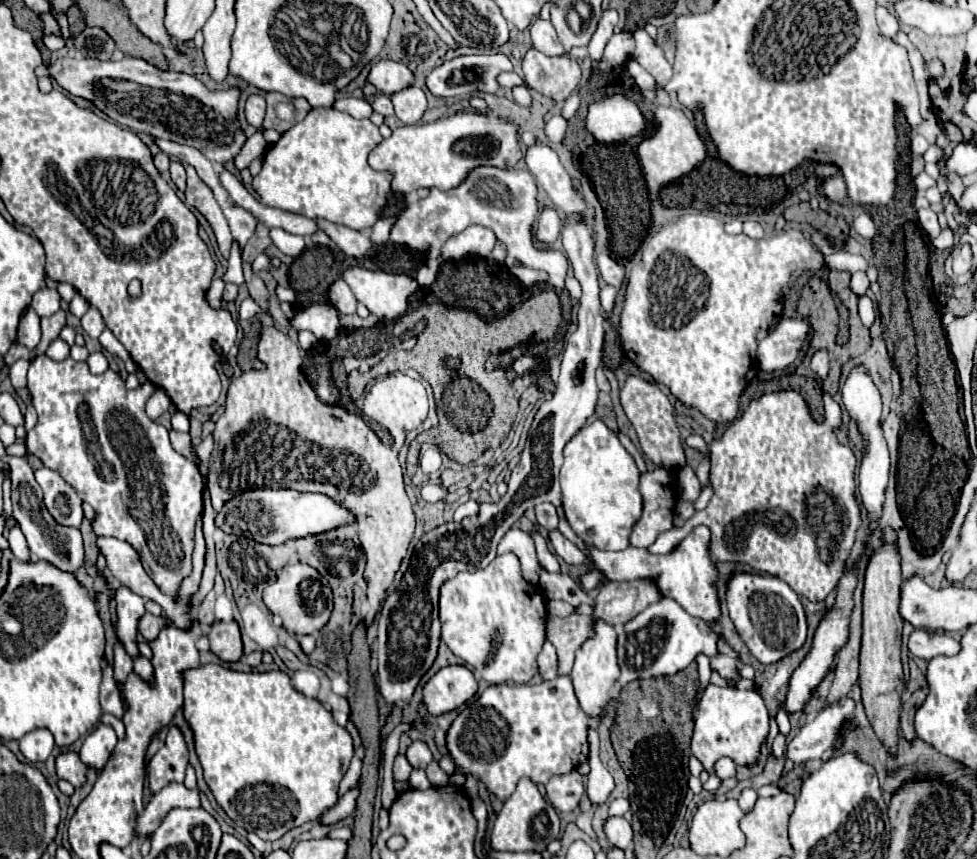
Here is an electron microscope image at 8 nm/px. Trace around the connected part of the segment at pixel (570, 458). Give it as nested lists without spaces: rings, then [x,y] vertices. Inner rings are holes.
[[[599,419],[587,423],[565,445],[565,461],[561,467],[561,491],[565,519],[571,529],[587,543],[607,551],[629,547],[629,535],[641,517],[639,469],[635,459],[621,445],[619,437]]]

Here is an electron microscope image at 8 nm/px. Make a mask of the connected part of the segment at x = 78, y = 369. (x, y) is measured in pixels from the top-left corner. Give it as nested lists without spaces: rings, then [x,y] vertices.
[[[39,355],[39,357],[35,357],[35,359],[31,361],[31,365],[29,365],[27,389],[29,389],[31,397],[33,397],[33,405],[35,405],[37,415],[39,415],[37,425],[27,433],[27,441],[25,441],[27,449],[29,449],[35,457],[39,457],[45,467],[57,471],[57,473],[59,473],[79,495],[83,495],[83,499],[97,511],[97,517],[95,517],[95,521],[93,521],[93,531],[95,531],[97,537],[103,537],[103,535],[105,535],[105,537],[115,537],[115,539],[121,539],[121,541],[131,543],[131,545],[137,549],[137,553],[141,555],[143,567],[147,569],[147,573],[151,573],[151,577],[153,577],[153,581],[157,583],[157,587],[161,587],[161,591],[163,591],[165,595],[177,595],[177,589],[179,589],[181,581],[191,573],[193,533],[195,533],[197,517],[199,517],[199,513],[201,513],[201,475],[199,475],[199,469],[197,469],[191,461],[187,461],[183,455],[179,455],[179,453],[171,447],[171,443],[169,443],[169,431],[167,431],[163,425],[159,425],[159,423],[155,423],[155,421],[151,421],[151,419],[147,417],[147,413],[145,413],[145,403],[147,403],[149,395],[155,391],[153,385],[151,385],[151,383],[145,383],[145,385],[137,387],[135,391],[129,391],[129,389],[125,387],[125,381],[123,381],[115,371],[111,371],[111,369],[109,369],[107,373],[103,373],[103,375],[93,375],[93,373],[89,371],[87,363],[73,361],[71,357],[65,359],[65,361],[53,361],[53,359],[49,359],[47,355]]]

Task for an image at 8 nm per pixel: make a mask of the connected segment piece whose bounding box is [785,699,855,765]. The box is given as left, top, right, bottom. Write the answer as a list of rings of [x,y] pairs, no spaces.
[[[847,699],[843,707],[839,705],[829,705],[827,709],[819,711],[811,721],[807,721],[801,731],[789,741],[785,757],[793,761],[795,765],[805,763],[809,759],[823,757],[825,759],[831,755],[833,745],[837,743],[841,735],[841,725],[845,719],[853,721],[853,711],[855,703]]]

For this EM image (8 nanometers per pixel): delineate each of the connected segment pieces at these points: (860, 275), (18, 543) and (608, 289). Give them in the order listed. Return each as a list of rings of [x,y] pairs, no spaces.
[[[858,271],[852,273],[850,280],[850,288],[856,295],[865,295],[869,286],[870,282],[865,272]]]
[[[13,519],[7,521],[7,527],[11,529],[11,533],[9,533],[9,545],[11,545],[13,555],[17,559],[25,561],[25,563],[31,561],[31,553],[29,553],[29,547],[27,547],[27,541],[25,541],[25,535],[21,533],[21,529],[15,527],[15,521]]]
[[[605,285],[599,293],[599,301],[601,301],[601,309],[605,313],[611,313],[613,311],[613,305],[615,305],[615,295],[617,295],[617,289],[611,287],[611,285]]]

